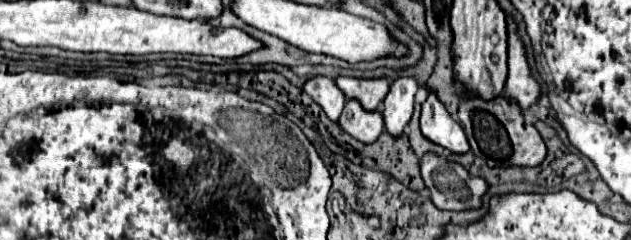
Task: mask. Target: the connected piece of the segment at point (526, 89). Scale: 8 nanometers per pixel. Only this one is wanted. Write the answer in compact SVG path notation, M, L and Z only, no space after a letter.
M507 22L509 30L509 76L507 76L507 96L515 98L521 108L527 108L539 96L539 84L529 76L529 66L525 60L525 48L515 34L515 24Z

